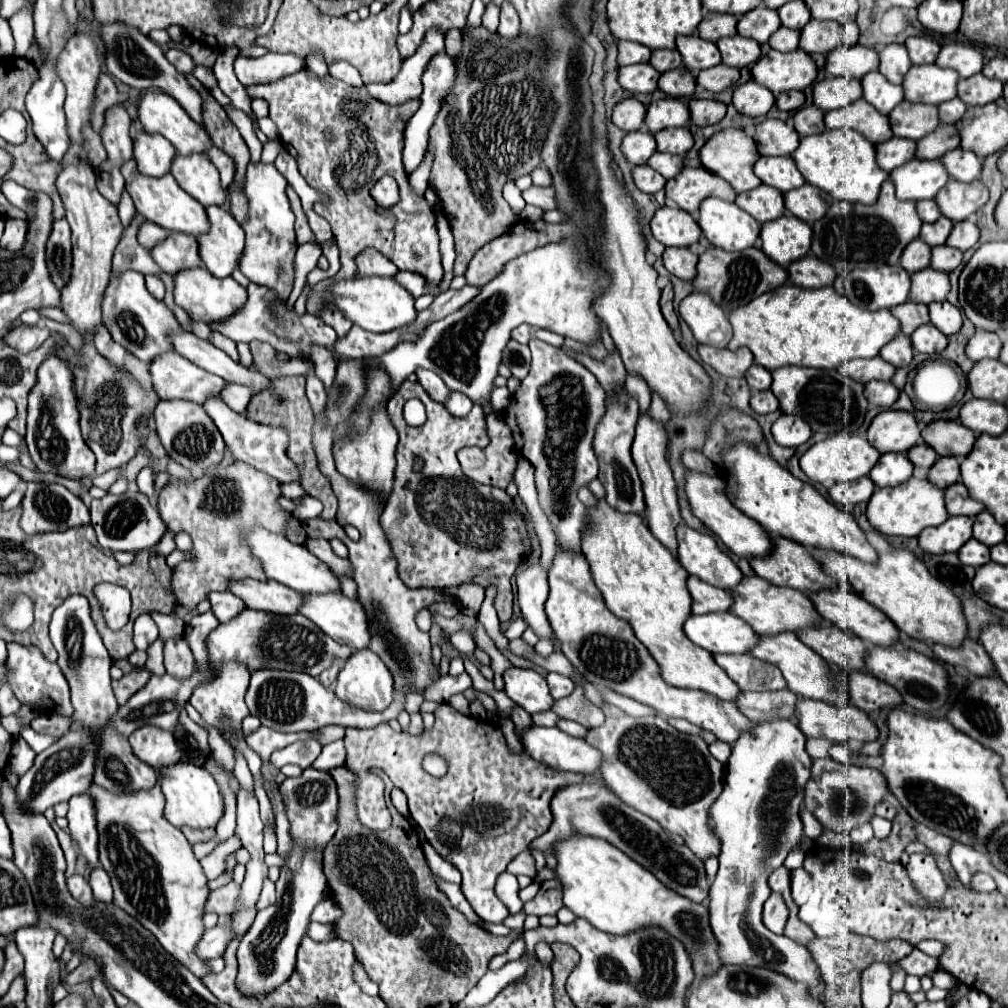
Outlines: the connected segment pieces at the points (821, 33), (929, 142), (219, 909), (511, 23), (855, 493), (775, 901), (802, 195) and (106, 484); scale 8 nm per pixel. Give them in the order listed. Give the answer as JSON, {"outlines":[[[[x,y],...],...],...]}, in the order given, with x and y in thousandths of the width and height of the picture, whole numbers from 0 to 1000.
{"outlines":[[[[836,17],[836,19],[830,19],[830,21],[805,19],[795,29],[793,49],[797,49],[799,53],[820,53],[820,51],[826,51],[828,47],[834,45],[834,25],[832,23],[838,23],[843,20],[847,19],[844,19],[844,17]]],[[[932,124],[930,130],[910,140],[910,158],[932,158],[939,150],[951,146],[951,132],[947,124]]],[[[227,876],[223,880],[217,880],[213,884],[209,884],[207,894],[203,898],[205,906],[215,906],[215,908],[229,908],[231,900],[235,896],[235,888],[237,888],[237,878],[235,876]]],[[[505,1],[499,3],[499,9],[497,9],[497,23],[495,23],[495,29],[493,33],[501,39],[511,39],[515,35],[515,15],[511,13],[509,5]]],[[[854,473],[844,479],[828,479],[822,485],[822,491],[832,501],[850,501],[850,499],[862,497],[866,487],[868,487],[866,477],[862,473]]],[[[765,886],[763,892],[759,894],[759,900],[757,900],[757,916],[767,922],[767,926],[777,926],[779,922],[779,916],[781,916],[781,898],[779,894],[775,892],[775,888],[771,886]]],[[[803,182],[795,184],[793,188],[781,189],[777,193],[777,197],[779,197],[779,207],[804,224],[820,211],[824,199],[832,199],[832,197],[824,197],[814,188],[811,188],[809,184],[803,184]]],[[[120,463],[113,464],[107,468],[94,472],[91,475],[92,482],[107,486],[109,482],[117,475]]]]}

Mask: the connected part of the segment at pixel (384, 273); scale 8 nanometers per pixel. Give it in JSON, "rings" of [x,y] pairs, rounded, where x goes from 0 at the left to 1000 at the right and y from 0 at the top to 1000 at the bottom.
{"rings":[[[364,247],[354,255],[354,265],[356,265],[356,273],[378,273],[378,275],[390,275],[396,267],[384,257],[380,255],[376,249],[372,247]]]}

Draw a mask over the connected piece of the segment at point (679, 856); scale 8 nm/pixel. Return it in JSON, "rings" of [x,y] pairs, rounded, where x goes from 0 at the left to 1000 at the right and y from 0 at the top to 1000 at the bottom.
{"rings":[[[590,777],[563,779],[551,787],[547,795],[547,805],[549,805],[549,816],[545,824],[529,832],[525,842],[531,842],[543,848],[549,844],[551,836],[561,834],[568,828],[594,830],[594,832],[604,834],[608,840],[616,842],[620,848],[624,848],[628,854],[632,854],[640,862],[644,862],[658,878],[662,878],[670,886],[689,896],[695,896],[701,890],[703,878],[701,878],[697,854],[691,852],[680,838],[670,838],[652,814],[620,799],[608,785]]]}

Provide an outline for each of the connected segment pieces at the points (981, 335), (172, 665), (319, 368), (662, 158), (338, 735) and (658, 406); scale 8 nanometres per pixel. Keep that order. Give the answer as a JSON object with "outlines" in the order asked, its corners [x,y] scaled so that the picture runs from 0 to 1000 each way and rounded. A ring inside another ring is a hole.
{"outlines":[[[[973,326],[967,328],[967,332],[959,338],[957,344],[957,352],[967,360],[977,354],[991,356],[991,348],[993,348],[993,336],[989,334],[989,330],[973,328]]],[[[182,632],[168,634],[164,638],[164,664],[168,670],[176,674],[186,674],[186,670],[191,668],[193,654],[189,650],[188,640],[184,638]]],[[[313,342],[311,344],[311,360],[313,360],[313,372],[320,378],[322,386],[326,386],[330,382],[332,366],[334,366],[334,360],[330,358],[328,350],[322,344]]],[[[648,152],[642,160],[644,166],[648,166],[652,172],[656,172],[660,178],[668,178],[678,168],[678,156],[666,154],[666,152]]],[[[334,719],[328,721],[320,721],[316,725],[313,725],[313,731],[318,739],[322,740],[335,733],[340,733],[342,730],[342,722]]],[[[648,392],[646,404],[644,404],[644,414],[650,416],[650,418],[654,418],[654,420],[658,420],[660,426],[662,426],[662,420],[666,418],[666,408],[664,408],[664,404],[662,404],[662,402],[658,400],[658,396],[652,394],[652,392]]]]}

